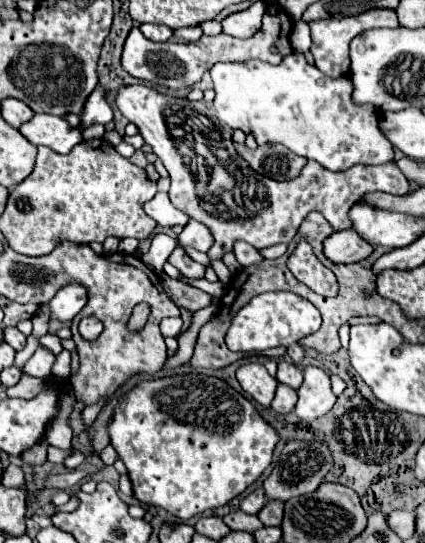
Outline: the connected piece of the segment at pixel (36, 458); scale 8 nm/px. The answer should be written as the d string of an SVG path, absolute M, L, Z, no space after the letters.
M43 435L43 437L35 443L35 447L33 447L31 451L25 451L25 453L21 455L23 463L43 465L43 463L47 461L47 447L49 447L49 443L47 443L47 439L45 439L45 435Z

